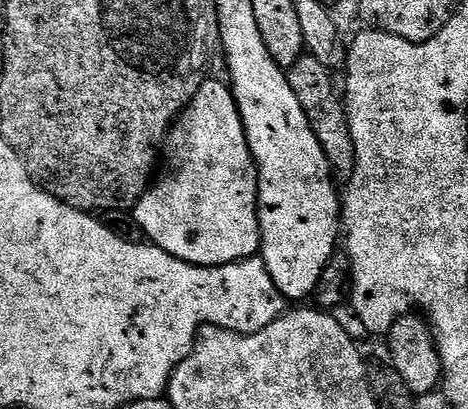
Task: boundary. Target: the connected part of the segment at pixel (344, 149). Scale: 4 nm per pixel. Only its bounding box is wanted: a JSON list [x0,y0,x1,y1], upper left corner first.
[287,56,355,180]

